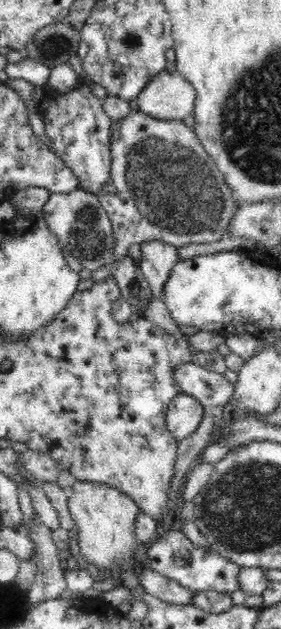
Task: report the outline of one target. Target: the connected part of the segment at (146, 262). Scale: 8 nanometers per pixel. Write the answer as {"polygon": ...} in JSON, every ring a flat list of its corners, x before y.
{"polygon":[[160,239,143,241,140,248,141,261,139,270,148,280,154,298,163,301,164,284,172,266,178,261,178,249]]}

